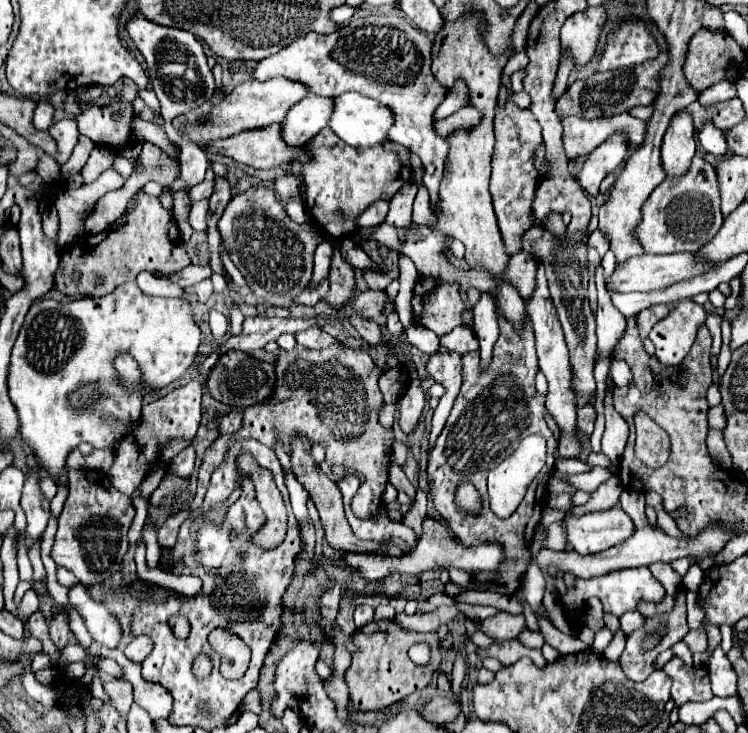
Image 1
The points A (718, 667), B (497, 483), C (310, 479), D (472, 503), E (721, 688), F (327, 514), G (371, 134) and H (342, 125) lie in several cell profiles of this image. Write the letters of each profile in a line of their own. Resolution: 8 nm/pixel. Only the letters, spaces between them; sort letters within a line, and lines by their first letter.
A E
B
C F
D
G H

